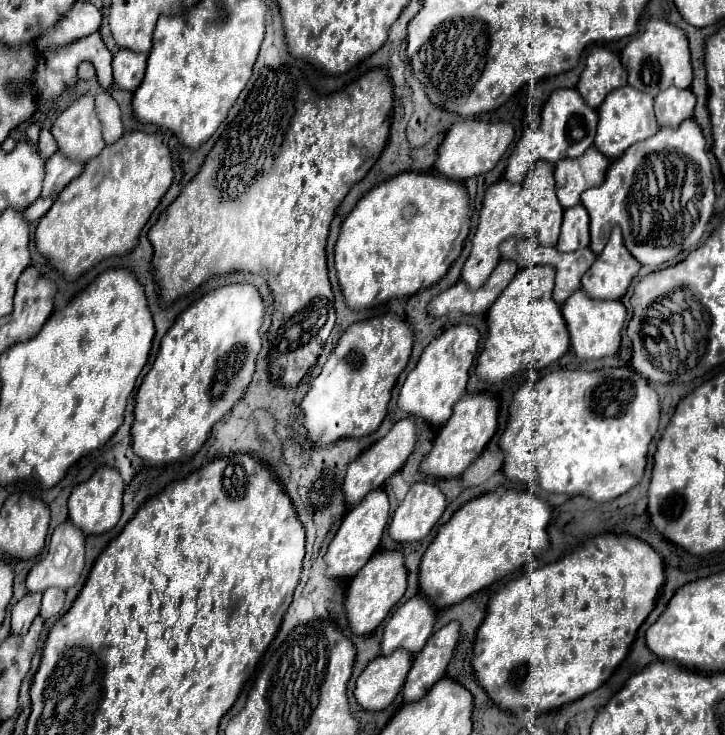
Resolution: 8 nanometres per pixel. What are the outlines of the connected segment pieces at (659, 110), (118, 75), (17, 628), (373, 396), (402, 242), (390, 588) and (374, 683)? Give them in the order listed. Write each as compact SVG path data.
M668 87L656 95L654 109L656 109L656 121L660 127L672 127L676 129L684 119L692 117L696 105L696 97L690 89L676 89Z
M120 49L118 53L114 53L114 81L120 89L128 89L134 91L144 77L146 71L146 59L148 55L144 53L136 53L130 49Z
M28 593L24 599L20 599L12 609L12 633L24 635L28 633L34 617L40 613L40 593Z
M396 313L352 323L300 403L308 441L316 447L326 447L346 437L374 433L386 417L390 391L410 359L412 343L410 327Z
M400 173L372 187L344 219L336 243L336 273L346 305L358 311L382 305L390 299L410 297L422 289L432 287L446 275L450 265L462 253L468 231L468 193L460 181L452 181L436 173Z
M378 551L364 569L350 581L348 595L346 595L346 613L350 629L356 635L368 635L372 633L390 613L390 609L400 601L400 597L406 591L406 567L404 567L404 555L400 551Z
M406 649L372 659L356 681L354 697L364 711L386 709L400 693L410 671L412 657Z

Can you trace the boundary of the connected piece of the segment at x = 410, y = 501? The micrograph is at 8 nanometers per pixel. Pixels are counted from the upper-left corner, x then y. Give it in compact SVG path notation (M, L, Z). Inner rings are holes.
M414 483L392 515L388 527L390 539L396 543L412 543L424 539L446 509L446 497L436 485Z

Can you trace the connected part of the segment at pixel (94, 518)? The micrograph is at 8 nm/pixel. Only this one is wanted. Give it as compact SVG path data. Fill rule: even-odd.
M114 467L96 469L94 475L88 481L80 483L68 499L68 511L70 511L72 525L76 525L86 535L102 535L110 531L120 521L122 495L124 495L124 481L120 473Z

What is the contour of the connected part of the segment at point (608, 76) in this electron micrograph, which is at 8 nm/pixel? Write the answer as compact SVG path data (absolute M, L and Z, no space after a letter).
M594 47L586 57L586 67L576 85L586 105L598 109L598 105L612 89L624 85L626 85L626 69L618 59L618 55L614 55L608 49Z

